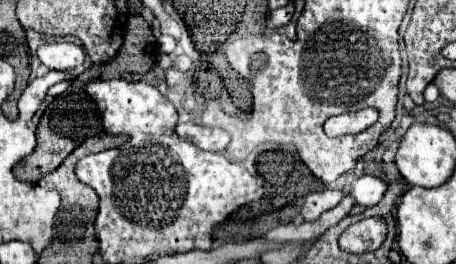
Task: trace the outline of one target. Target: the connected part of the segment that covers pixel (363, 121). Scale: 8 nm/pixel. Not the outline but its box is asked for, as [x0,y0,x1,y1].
[325,110,377,136]

